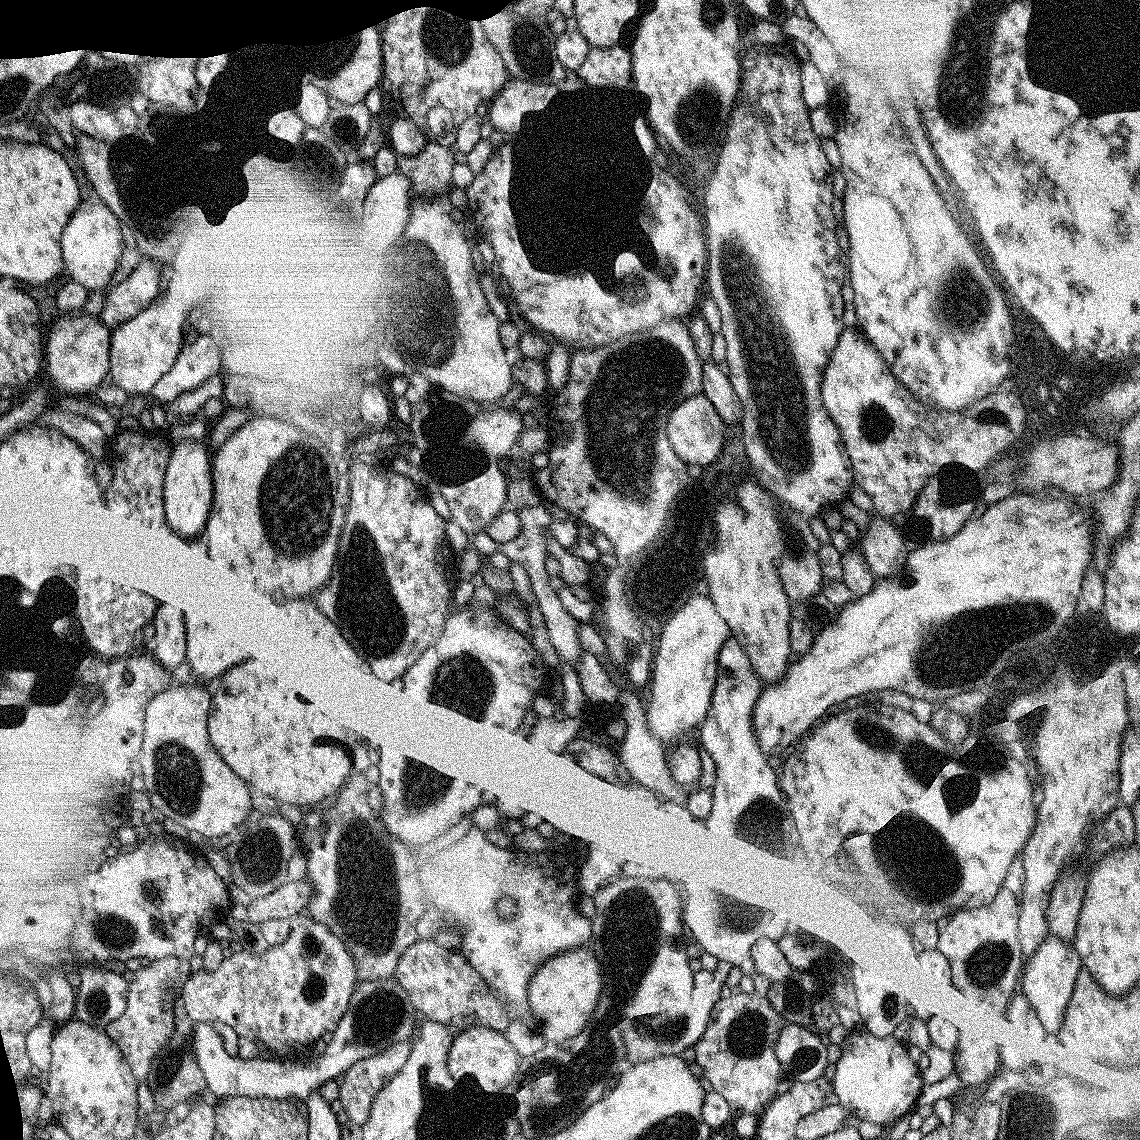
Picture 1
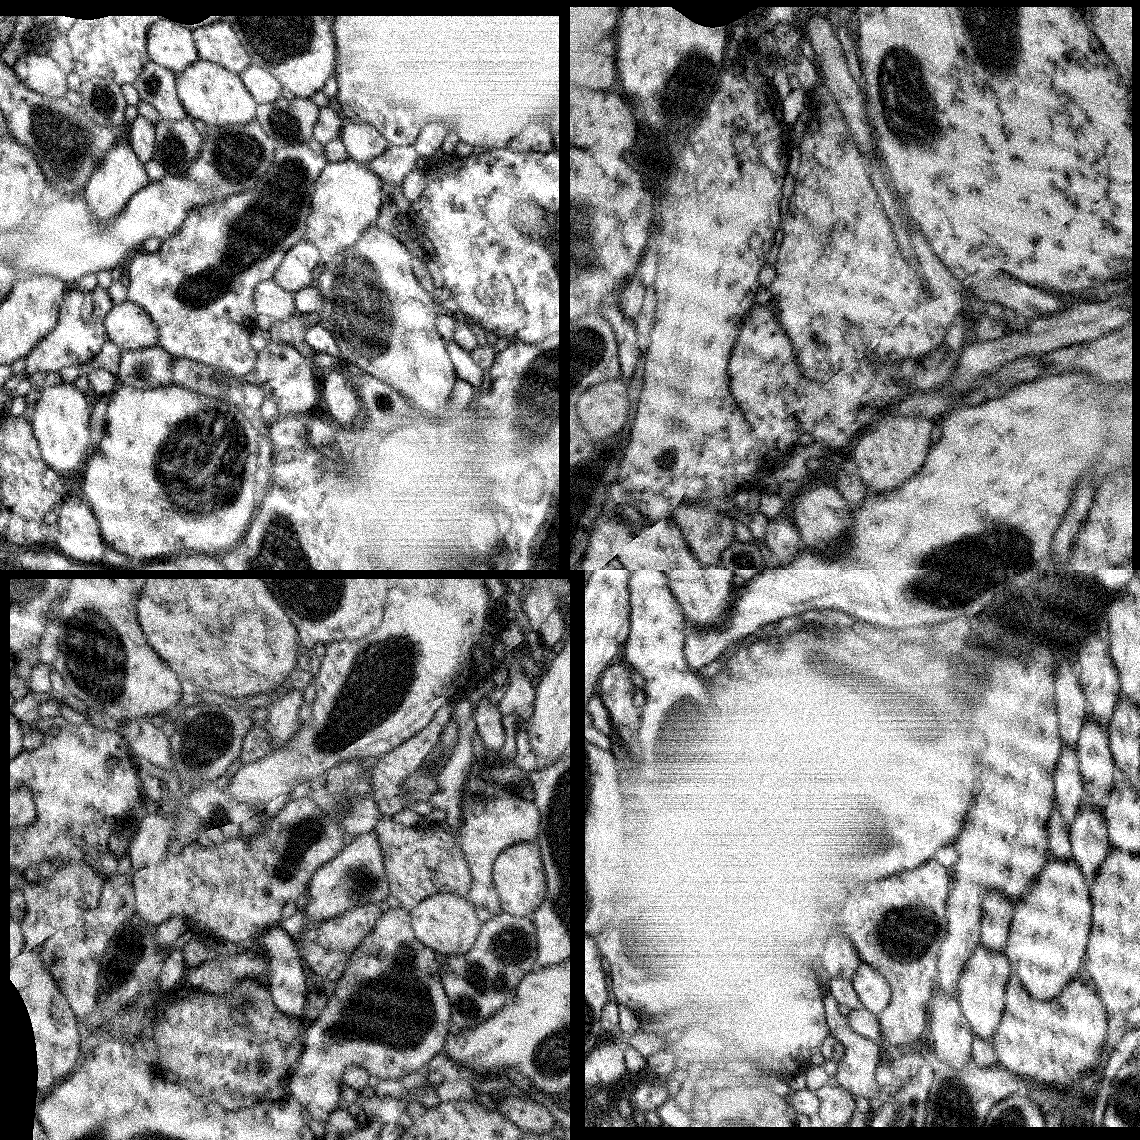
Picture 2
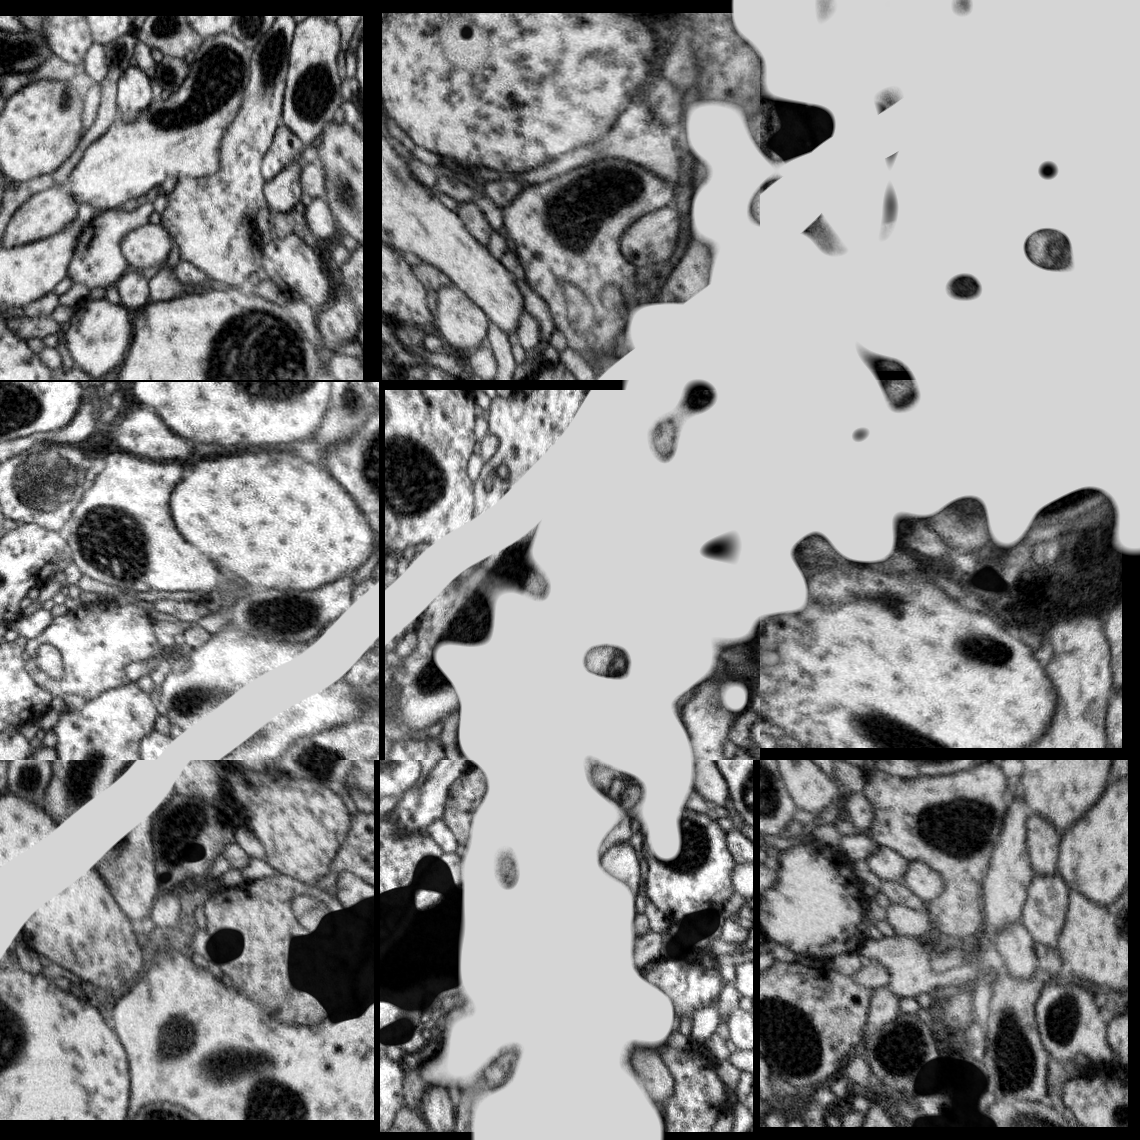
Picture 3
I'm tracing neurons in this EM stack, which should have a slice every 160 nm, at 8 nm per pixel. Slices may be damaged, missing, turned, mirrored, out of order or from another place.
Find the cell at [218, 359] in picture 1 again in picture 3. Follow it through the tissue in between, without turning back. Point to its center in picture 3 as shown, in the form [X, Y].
[98, 262]

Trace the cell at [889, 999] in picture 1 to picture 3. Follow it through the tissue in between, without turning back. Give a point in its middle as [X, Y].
[811, 788]

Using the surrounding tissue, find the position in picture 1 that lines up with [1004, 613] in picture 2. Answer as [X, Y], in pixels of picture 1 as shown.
[1029, 678]

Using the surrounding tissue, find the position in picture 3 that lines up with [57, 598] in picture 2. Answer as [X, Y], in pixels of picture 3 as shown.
[81, 499]

